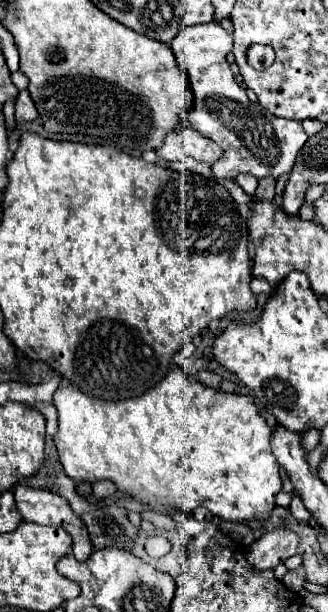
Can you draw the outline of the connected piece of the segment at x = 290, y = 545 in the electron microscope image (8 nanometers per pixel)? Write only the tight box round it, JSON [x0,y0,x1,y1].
[247,528,299,570]

